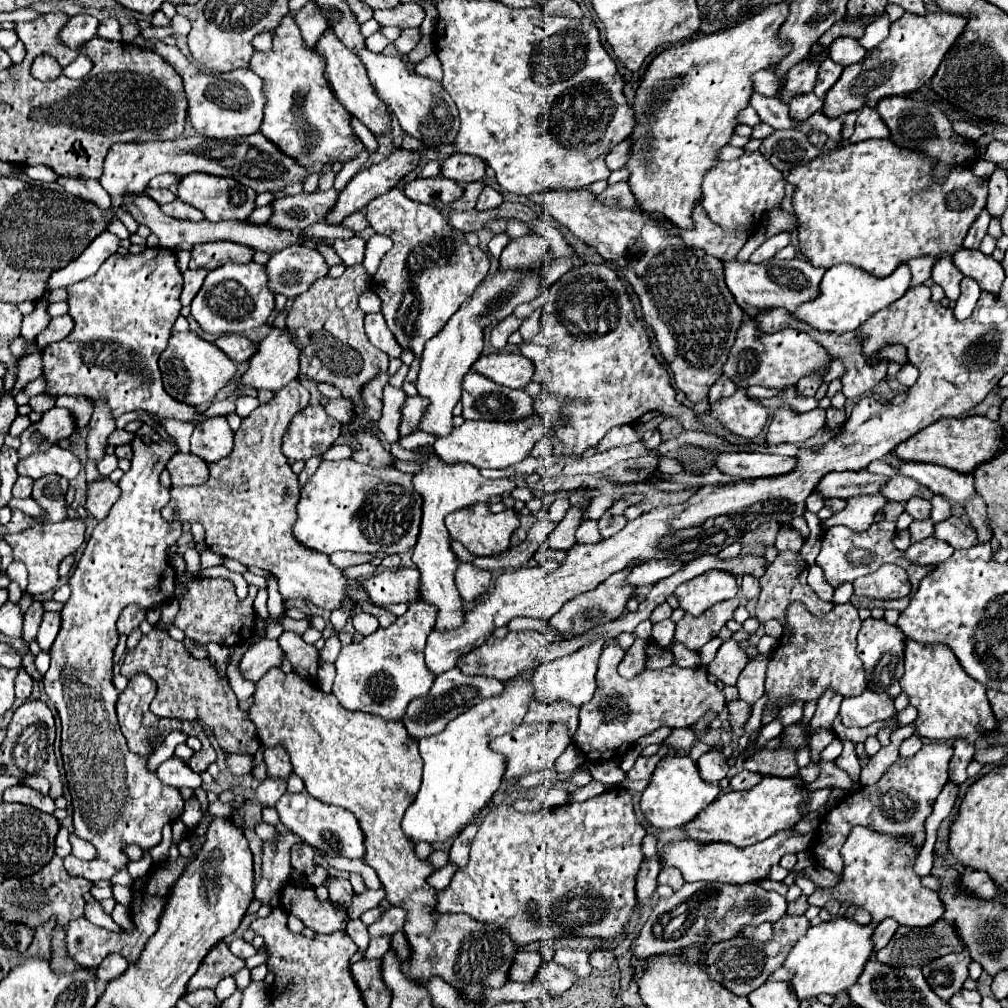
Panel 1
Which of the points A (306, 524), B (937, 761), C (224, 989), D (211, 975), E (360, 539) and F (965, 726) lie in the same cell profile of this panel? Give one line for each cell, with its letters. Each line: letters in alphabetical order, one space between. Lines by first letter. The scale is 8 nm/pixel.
A E
B
C
D
F

